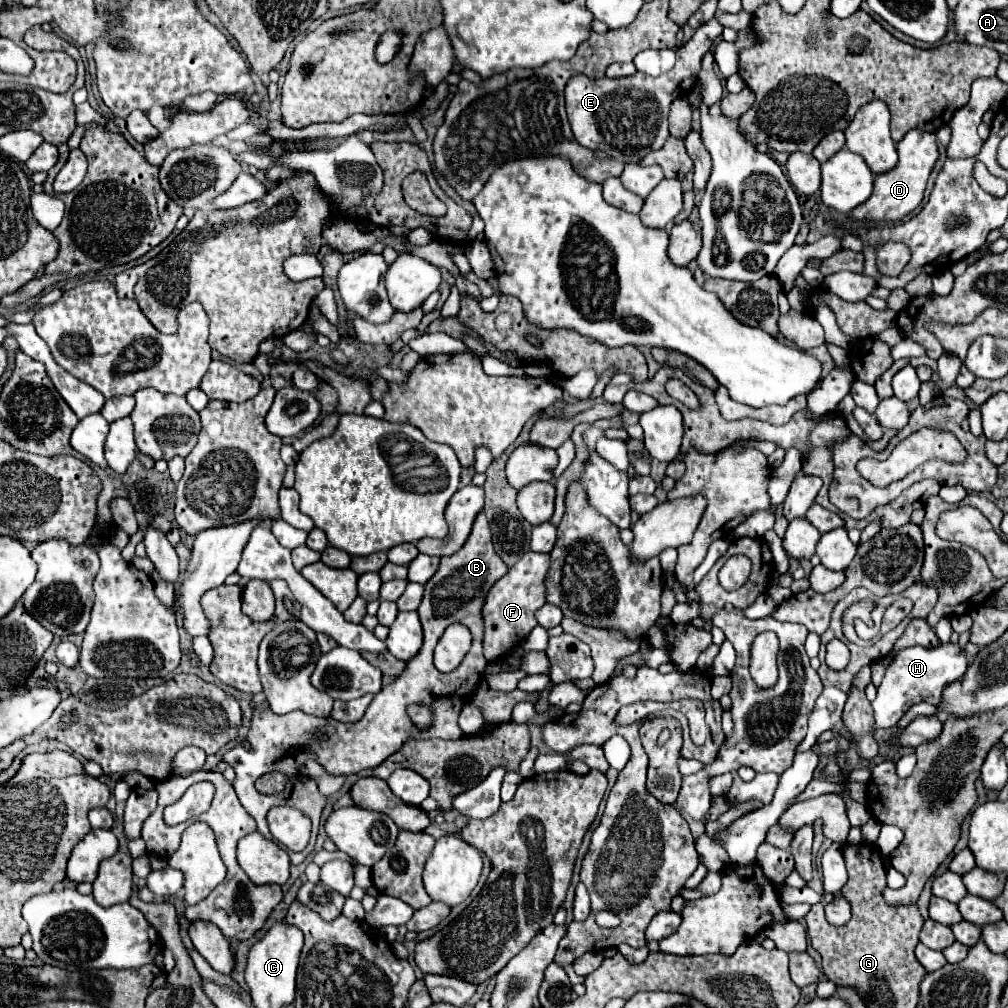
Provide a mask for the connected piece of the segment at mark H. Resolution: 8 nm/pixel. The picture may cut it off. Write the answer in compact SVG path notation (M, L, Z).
M952 642L940 644L936 648L912 646L898 652L894 662L886 668L886 674L877 687L876 698L871 702L875 719L874 730L894 728L898 720L906 714L906 710L918 702L938 704L942 688L954 680L960 680L966 668L968 668L966 652L960 648L960 644Z

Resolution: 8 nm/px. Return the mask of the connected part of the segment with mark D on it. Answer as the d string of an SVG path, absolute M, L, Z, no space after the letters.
M914 128L914 132L908 132L898 142L898 156L900 156L900 160L892 170L876 176L874 192L872 192L870 200L866 200L864 204L860 204L858 208L852 210L852 216L856 220L896 222L896 220L902 220L904 216L908 216L922 202L926 182L930 178L930 172L932 172L936 160L938 160L936 134L934 132L918 132L918 128Z

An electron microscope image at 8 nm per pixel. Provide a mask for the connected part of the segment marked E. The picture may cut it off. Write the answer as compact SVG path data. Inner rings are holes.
M712 18L708 24L696 30L696 34L680 46L676 64L670 72L660 76L646 76L636 72L626 78L598 78L592 80L584 74L576 74L566 84L566 110L572 126L572 134L578 144L594 152L604 152L624 164L640 162L648 152L664 146L668 132L668 110L676 96L694 88L698 82L702 56L708 52L712 40L720 36L724 26Z

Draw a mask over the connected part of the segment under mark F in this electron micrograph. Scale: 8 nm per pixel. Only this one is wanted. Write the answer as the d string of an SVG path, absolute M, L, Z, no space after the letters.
M526 552L512 568L508 568L506 576L496 580L494 588L490 588L484 606L482 606L482 620L484 620L484 658L488 662L496 662L510 654L514 646L520 646L526 636L538 626L534 612L546 602L544 594L544 576L550 568L550 556L538 552Z

